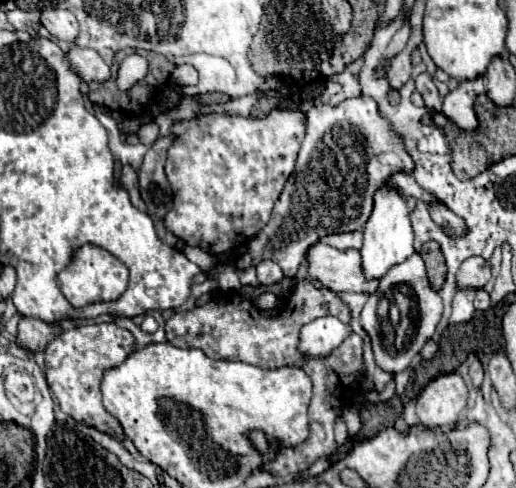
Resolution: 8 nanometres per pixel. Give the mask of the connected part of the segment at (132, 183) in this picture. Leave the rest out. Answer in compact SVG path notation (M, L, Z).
M124 166L124 168L122 168L120 184L122 184L122 188L130 194L132 204L134 204L138 210L148 212L148 210L146 210L146 204L144 204L142 198L140 198L140 192L138 192L138 174L136 174L136 170L134 170L132 166Z

